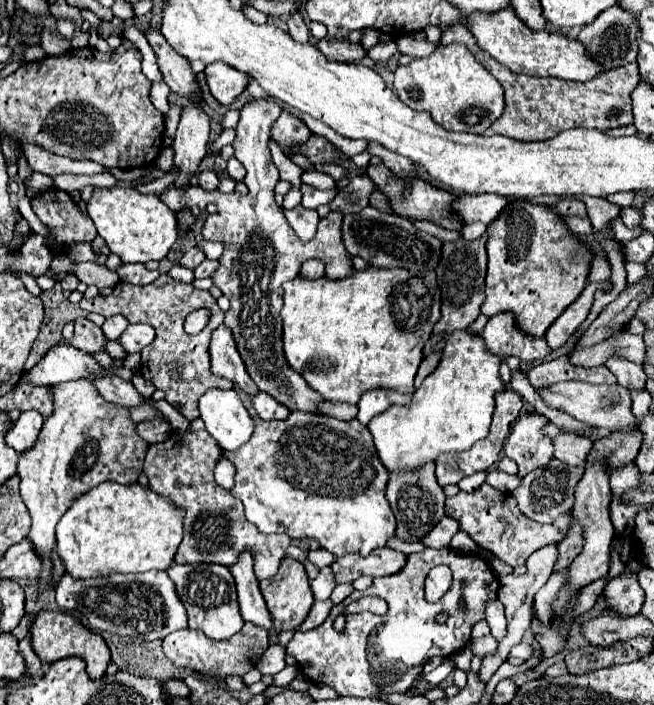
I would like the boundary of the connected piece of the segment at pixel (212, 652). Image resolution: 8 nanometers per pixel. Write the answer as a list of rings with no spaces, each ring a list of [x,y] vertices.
[[[246,622],[240,632],[236,632],[230,640],[222,640],[222,642],[210,640],[202,632],[190,628],[172,632],[170,636],[164,638],[164,654],[168,656],[168,660],[172,660],[176,668],[190,670],[216,680],[224,680],[226,676],[246,674],[262,658],[266,648],[268,648],[268,632],[252,622]]]

